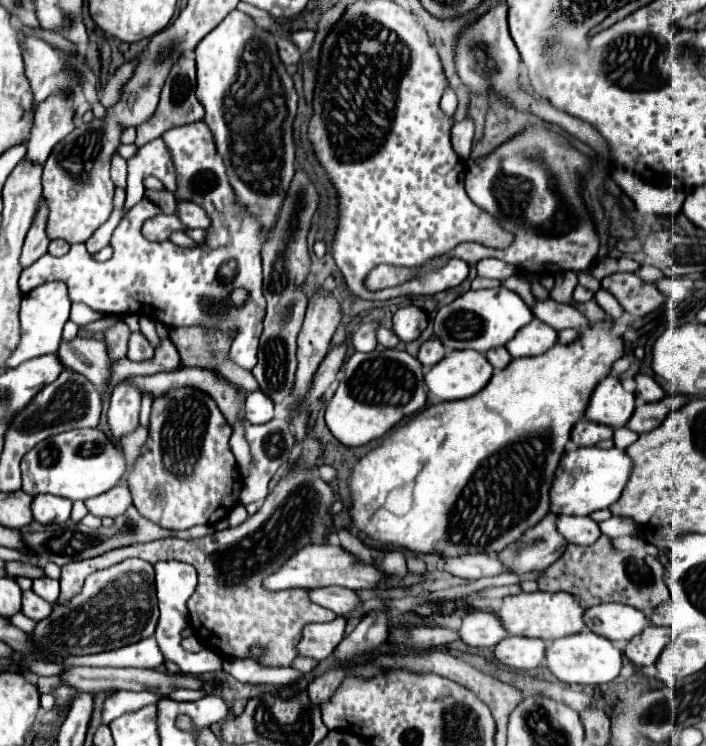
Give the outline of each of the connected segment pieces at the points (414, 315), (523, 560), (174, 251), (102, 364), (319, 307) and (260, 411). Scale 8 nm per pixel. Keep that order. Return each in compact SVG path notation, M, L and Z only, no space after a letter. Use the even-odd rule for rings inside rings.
M416 306L400 308L394 314L394 332L402 342L416 340L424 332L424 328L427 328L428 323L428 314Z
M546 514L546 518L538 522L538 526L532 526L530 530L526 530L526 534L522 534L522 538L518 538L518 542L512 542L510 546L506 546L506 550L500 550L496 554L508 572L540 572L562 556L566 542L558 534L554 520L556 514Z
M192 122L190 126L168 130L164 142L172 150L174 166L178 172L178 192L170 194L166 188L146 190L144 198L122 218L114 230L114 256L106 262L96 262L84 244L74 244L68 254L56 258L52 254L44 254L32 266L22 270L20 274L20 290L28 294L32 288L60 280L68 284L70 300L84 302L98 314L138 314L158 320L168 328L178 326L218 326L218 318L204 314L200 308L202 298L210 298L214 302L224 300L232 290L246 288L250 298L242 310L218 330L232 330L232 350L230 360L238 366L252 370L256 364L258 338L263 330L263 319L266 312L266 300L262 284L262 230L258 230L258 222L254 218L246 218L242 214L242 206L238 206L238 198L234 198L234 188L226 178L226 166L222 156L214 146L214 136L206 122ZM178 200L192 200L200 204L208 216L212 218L212 226L208 228L208 240L196 248L180 248L166 242L150 242L141 233L144 220L154 218L158 214L174 214Z
M78 336L72 342L62 342L58 356L66 368L72 368L84 374L94 386L104 388L112 374L112 362L106 354L102 340Z
M318 288L314 296L308 300L306 318L302 330L298 334L298 370L294 380L294 394L288 402L288 412L292 424L296 428L296 442L300 446L300 456L294 466L282 476L282 480L274 486L274 490L266 496L262 508L250 516L244 524L228 530L214 532L200 540L178 540L164 538L146 544L132 544L126 548L116 548L106 554L100 554L90 560L70 562L62 566L60 576L60 598L58 602L66 602L66 598L74 598L78 590L82 590L82 582L96 570L118 564L126 558L142 558L150 564L160 560L180 560L192 564L198 572L198 586L188 600L190 612L190 628L204 648L220 654L222 658L254 658L262 662L262 666L290 666L298 656L296 646L302 640L302 630L312 622L330 622L336 618L332 610L326 610L308 600L308 590L278 590L270 592L262 586L262 578L280 570L286 558L292 558L298 548L308 544L322 544L332 528L330 508L334 504L334 490L328 482L324 482L318 474L318 460L324 454L324 446L318 438L308 432L310 410L306 408L306 394L310 392L312 378L330 350L332 334L342 320L342 308L336 298ZM262 646L262 656L252 656L250 648Z
M260 390L246 396L244 410L250 424L266 424L274 418L274 402L270 402L270 398L266 398L266 394L262 394Z

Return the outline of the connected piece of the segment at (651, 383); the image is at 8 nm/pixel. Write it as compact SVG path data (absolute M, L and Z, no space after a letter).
M636 374L636 398L640 402L658 402L664 396L664 390L660 388L660 384L646 376L646 374Z

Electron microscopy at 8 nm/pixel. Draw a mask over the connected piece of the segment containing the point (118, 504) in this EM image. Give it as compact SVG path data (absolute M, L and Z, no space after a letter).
M114 486L106 494L88 498L84 504L92 516L116 518L126 512L126 508L132 504L132 498L130 498L130 490L126 486Z

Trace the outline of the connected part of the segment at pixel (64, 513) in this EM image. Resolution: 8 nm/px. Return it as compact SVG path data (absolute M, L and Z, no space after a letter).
M42 494L32 500L32 516L38 524L64 524L70 518L72 502L52 494Z

